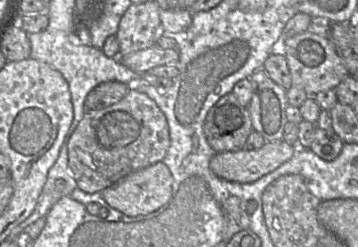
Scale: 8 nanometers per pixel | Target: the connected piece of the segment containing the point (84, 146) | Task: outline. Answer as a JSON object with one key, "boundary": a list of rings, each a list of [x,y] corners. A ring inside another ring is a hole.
{"boundary":[[[132,85],[119,102],[85,113],[68,143],[69,167],[79,189],[101,192],[134,171],[162,162],[169,146],[164,113],[153,99]]]}

